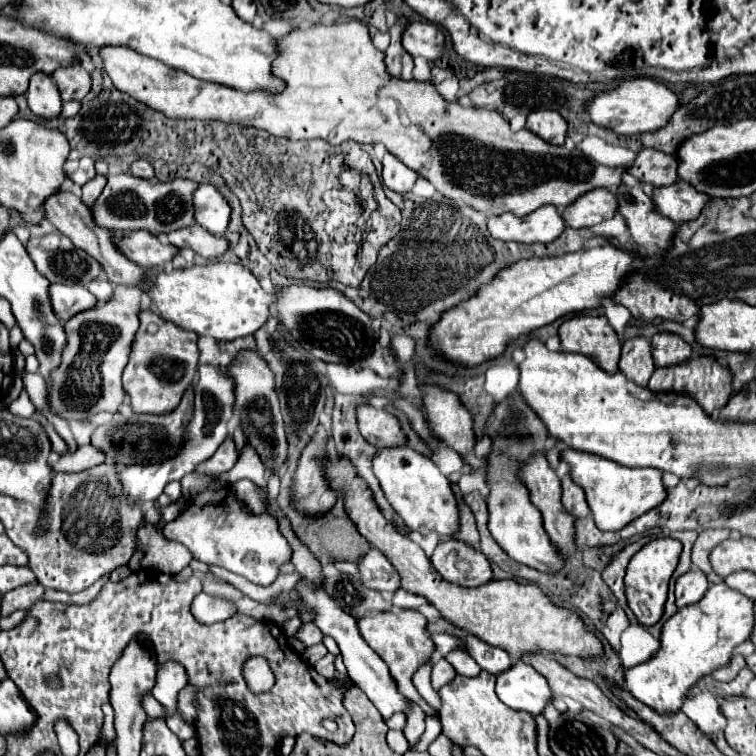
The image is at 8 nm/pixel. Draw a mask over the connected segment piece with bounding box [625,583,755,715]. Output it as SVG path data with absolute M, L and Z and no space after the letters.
M725 583L711 585L701 601L679 609L673 617L669 617L663 623L659 651L651 659L647 659L645 663L639 663L639 665L635 665L631 669L625 669L625 689L635 699L639 699L641 703L649 705L651 709L655 709L661 715L669 715L669 713L681 711L681 705L685 701L687 691L701 677L713 673L715 669L721 669L721 667L729 665L735 647L751 637L753 627L755 627L755 605L753 603L755 601L751 601L749 597L743 597L743 593L739 593L735 589L729 589Z

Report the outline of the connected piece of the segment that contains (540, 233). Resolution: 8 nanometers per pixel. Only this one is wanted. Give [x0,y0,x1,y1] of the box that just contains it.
[489,205,565,243]

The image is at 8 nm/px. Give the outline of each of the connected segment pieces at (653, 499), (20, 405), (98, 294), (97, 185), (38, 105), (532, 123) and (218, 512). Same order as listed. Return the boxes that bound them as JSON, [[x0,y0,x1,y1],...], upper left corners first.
[[561,447,667,531],[9,391,35,417],[88,278,113,302],[81,175,107,205],[27,73,61,117],[525,109,567,145],[163,487,291,587]]

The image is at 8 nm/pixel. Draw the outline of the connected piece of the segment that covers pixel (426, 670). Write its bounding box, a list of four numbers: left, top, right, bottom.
[413,661,441,709]

